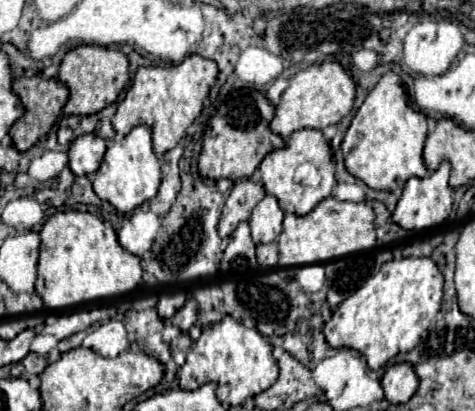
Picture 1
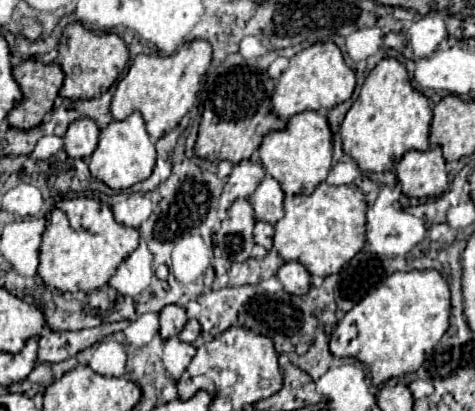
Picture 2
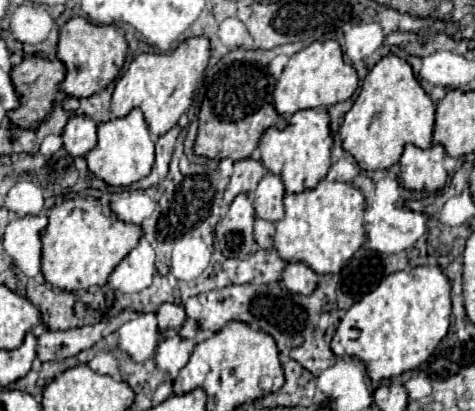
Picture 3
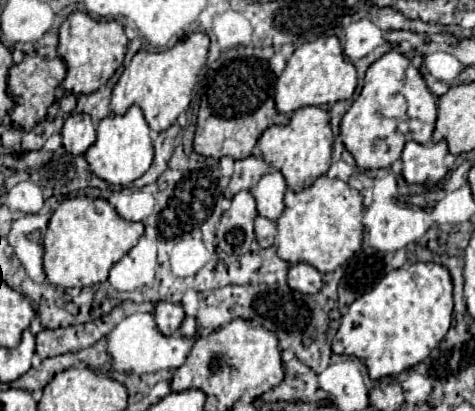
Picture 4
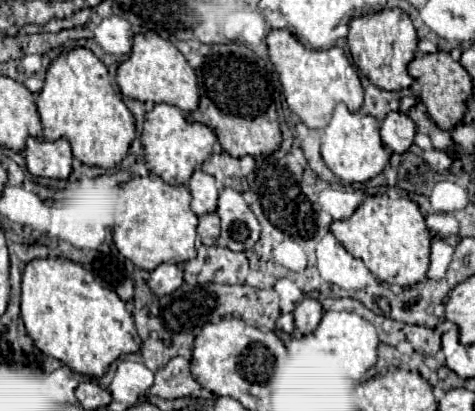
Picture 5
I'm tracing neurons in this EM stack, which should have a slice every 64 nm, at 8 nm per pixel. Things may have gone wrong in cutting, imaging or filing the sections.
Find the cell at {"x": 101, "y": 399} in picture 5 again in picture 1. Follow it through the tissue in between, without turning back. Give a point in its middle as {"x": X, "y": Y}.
{"x": 400, "y": 383}

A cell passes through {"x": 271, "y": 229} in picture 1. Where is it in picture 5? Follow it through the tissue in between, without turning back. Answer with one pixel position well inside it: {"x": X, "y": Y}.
{"x": 204, "y": 190}

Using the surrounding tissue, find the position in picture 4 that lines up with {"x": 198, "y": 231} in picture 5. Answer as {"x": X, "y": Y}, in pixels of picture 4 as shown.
{"x": 276, "y": 231}

